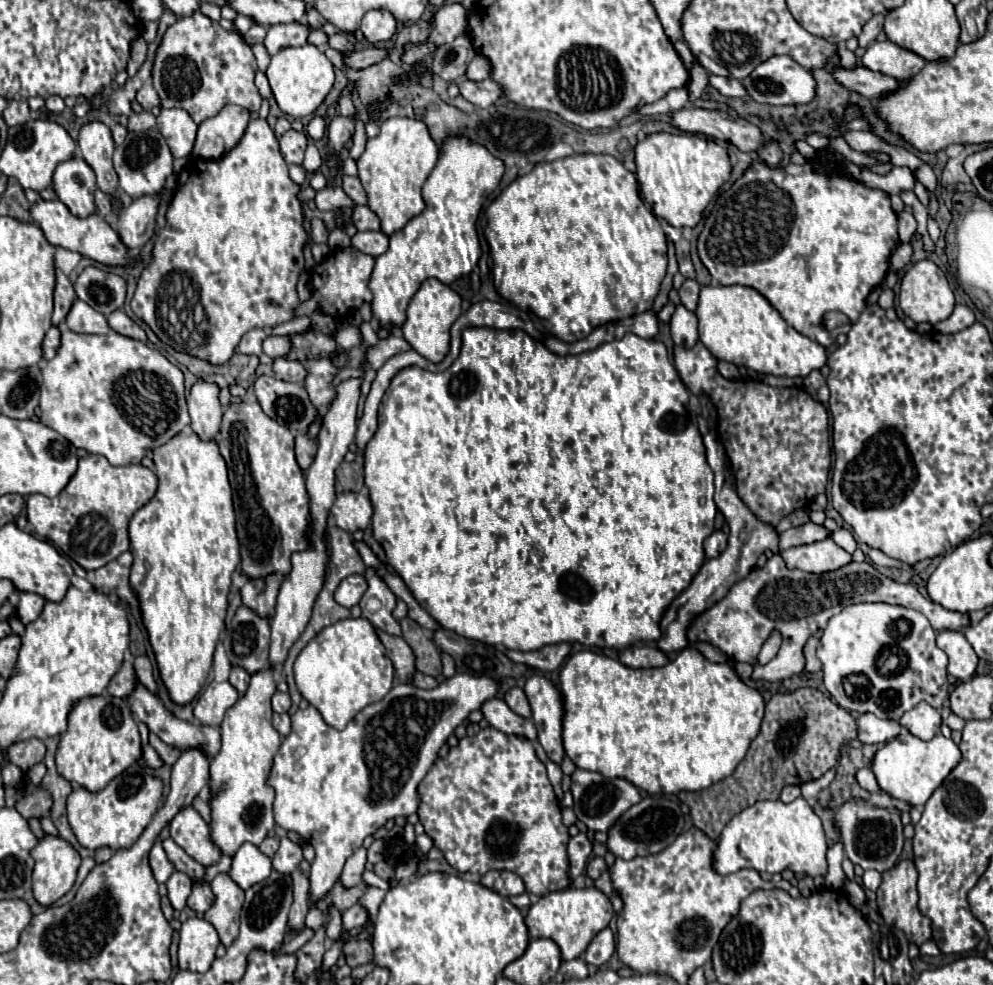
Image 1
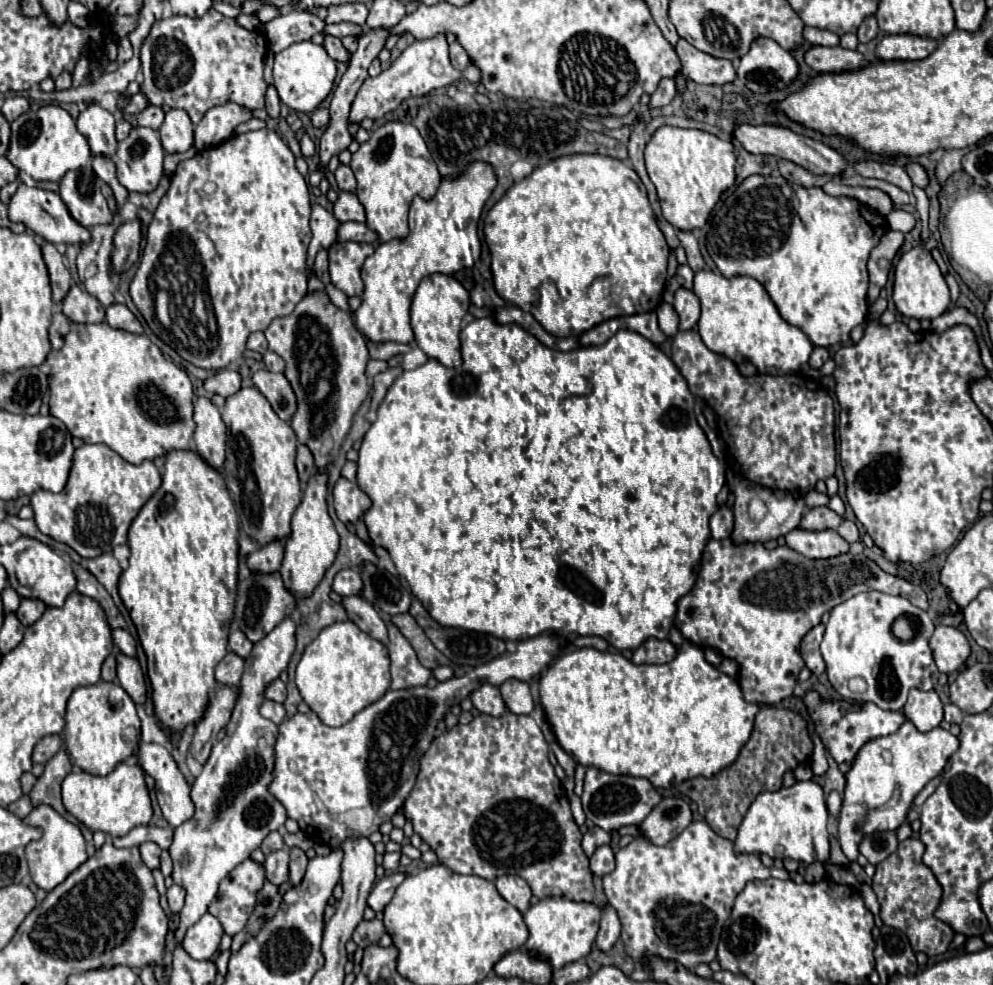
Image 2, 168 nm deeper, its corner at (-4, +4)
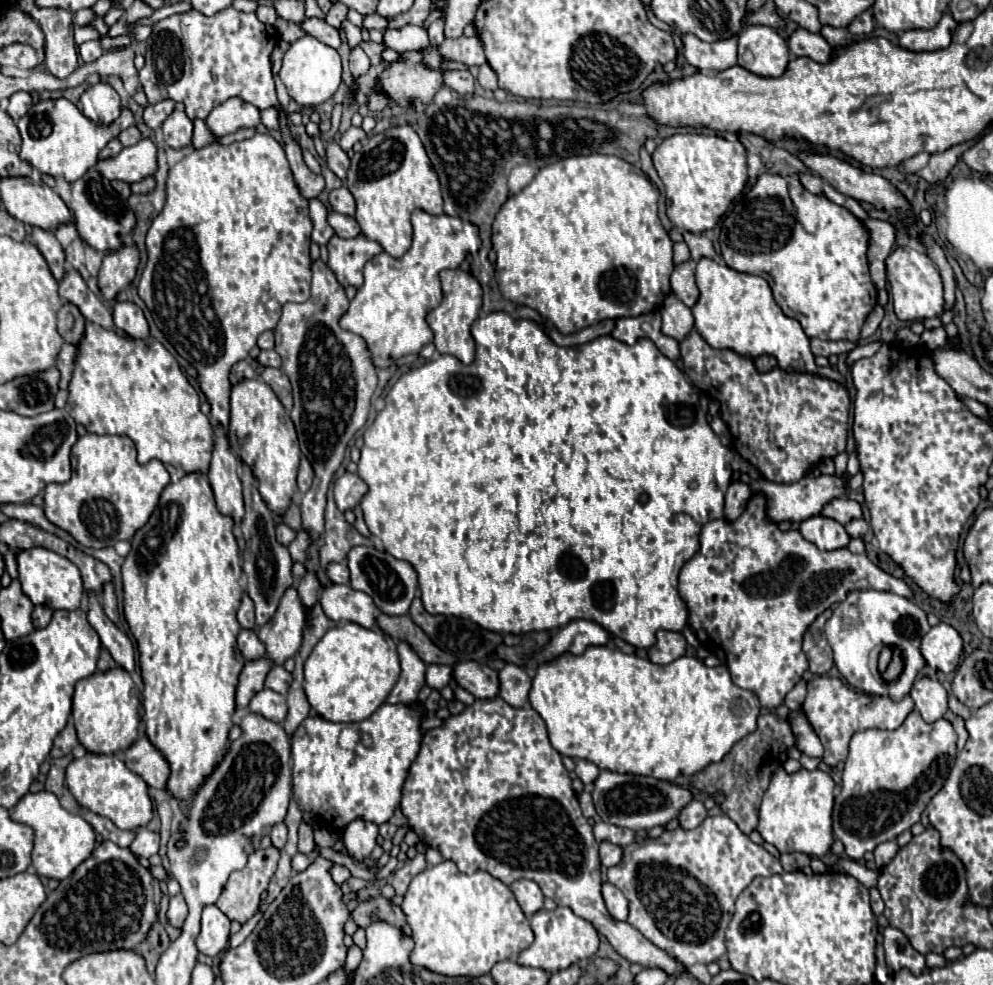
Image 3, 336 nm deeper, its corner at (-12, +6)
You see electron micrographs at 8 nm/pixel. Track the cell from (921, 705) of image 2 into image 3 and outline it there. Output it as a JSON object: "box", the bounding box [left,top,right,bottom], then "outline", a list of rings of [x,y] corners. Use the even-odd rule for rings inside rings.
{"box":[910,677,948,723],"outline":[[[922,677],[912,685],[910,697],[914,699],[916,711],[922,715],[926,723],[934,723],[942,719],[942,715],[948,709],[948,699],[946,699],[946,689],[938,679],[932,677]]]}

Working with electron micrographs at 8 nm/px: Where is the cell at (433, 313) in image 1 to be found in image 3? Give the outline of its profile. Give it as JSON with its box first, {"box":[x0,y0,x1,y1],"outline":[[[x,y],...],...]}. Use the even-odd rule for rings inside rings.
{"box":[428,269,482,363],"outline":[[[446,269],[440,271],[444,299],[442,303],[428,315],[428,325],[434,331],[434,345],[440,353],[448,353],[458,357],[462,363],[474,361],[474,339],[470,335],[470,327],[476,321],[482,307],[482,289],[480,283],[462,269]]]}

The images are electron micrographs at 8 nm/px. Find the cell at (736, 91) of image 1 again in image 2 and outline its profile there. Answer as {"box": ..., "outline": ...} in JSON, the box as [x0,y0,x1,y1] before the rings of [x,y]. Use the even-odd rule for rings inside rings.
{"box":[676,39,736,85],"outline":[[[686,39],[676,43],[676,53],[682,61],[682,75],[702,85],[726,85],[736,79],[734,65],[726,59],[714,59],[692,47]]]}

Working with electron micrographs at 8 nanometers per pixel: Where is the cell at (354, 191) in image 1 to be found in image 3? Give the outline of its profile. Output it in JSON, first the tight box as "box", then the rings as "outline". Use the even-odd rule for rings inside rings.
{"box":[326,139,350,179],"outline":[[[334,139],[326,143],[326,165],[336,177],[346,179],[346,169],[350,167],[350,159]]]}

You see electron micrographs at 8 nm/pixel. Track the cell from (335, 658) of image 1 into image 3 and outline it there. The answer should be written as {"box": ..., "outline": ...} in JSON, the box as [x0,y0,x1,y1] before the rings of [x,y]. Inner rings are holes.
{"box":[304,623,398,723],"outline":[[[344,623],[328,629],[306,659],[304,691],[320,717],[334,723],[358,723],[370,717],[386,701],[398,675],[398,653],[382,631]]]}

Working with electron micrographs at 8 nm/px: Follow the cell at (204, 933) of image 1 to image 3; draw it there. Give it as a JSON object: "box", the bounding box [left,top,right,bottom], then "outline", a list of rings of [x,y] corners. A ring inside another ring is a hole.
{"box":[196,905,230,955],"outline":[[[206,905],[202,911],[202,929],[196,939],[198,951],[204,955],[220,955],[228,947],[230,937],[230,919],[216,907]]]}

